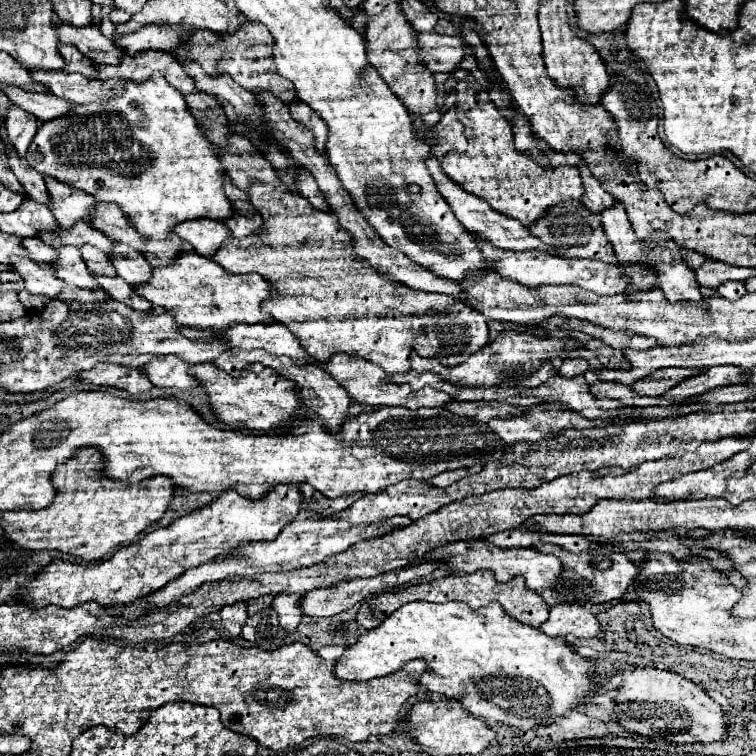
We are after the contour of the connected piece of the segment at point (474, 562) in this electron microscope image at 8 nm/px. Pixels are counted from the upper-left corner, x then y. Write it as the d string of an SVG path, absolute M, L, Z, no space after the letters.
M482 540L474 542L452 542L448 546L442 546L438 550L432 550L424 558L444 558L448 562L448 568L452 572L476 572L476 570L490 570L494 572L498 582L508 582L516 576L522 576L526 580L526 588L534 592L546 592L558 586L560 574L564 574L564 566L556 556L544 554L536 548L496 548L492 544L486 544Z

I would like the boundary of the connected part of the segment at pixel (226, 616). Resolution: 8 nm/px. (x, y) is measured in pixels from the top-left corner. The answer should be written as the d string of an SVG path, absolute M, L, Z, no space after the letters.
M236 602L236 604L232 604L232 606L224 606L224 608L220 610L220 616L222 616L222 626L226 628L226 632L228 632L232 638L236 638L236 636L240 636L242 626L244 626L244 622L246 622L246 618L248 618L248 614L246 614L246 604L244 604L244 602Z

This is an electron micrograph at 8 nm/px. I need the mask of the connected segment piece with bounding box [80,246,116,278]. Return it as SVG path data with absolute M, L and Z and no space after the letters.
M84 246L80 252L82 252L84 262L86 262L88 268L92 270L92 274L116 278L116 270L114 270L112 262L108 260L108 254L104 254L102 250L96 250L96 248L92 248L92 246Z

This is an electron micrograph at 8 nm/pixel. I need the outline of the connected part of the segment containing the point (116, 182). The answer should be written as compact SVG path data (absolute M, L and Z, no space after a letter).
M154 74L146 82L128 80L124 94L112 98L112 102L76 106L68 116L44 122L28 148L26 160L44 176L84 190L100 202L116 202L146 238L166 240L168 234L186 220L208 218L226 222L236 214L224 192L224 164L216 154L216 146L208 140L206 128L186 106L184 96L160 74Z

